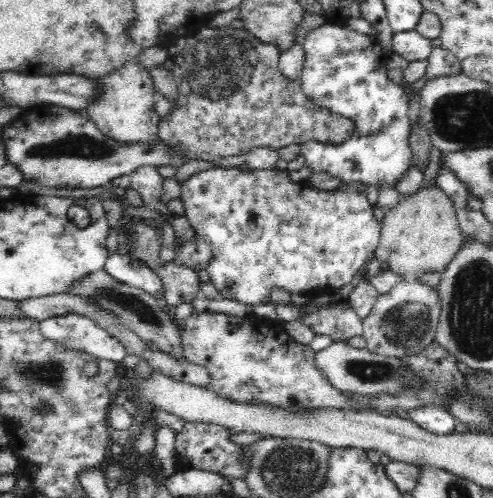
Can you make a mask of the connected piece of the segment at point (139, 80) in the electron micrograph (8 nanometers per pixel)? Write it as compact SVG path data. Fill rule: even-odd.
M132 61L125 67L94 81L100 84L100 90L104 94L96 104L88 107L87 114L104 136L125 146L132 146L132 143L146 143L152 148L162 142L158 135L161 120L153 107L155 90L152 77L146 69L142 69L138 63Z

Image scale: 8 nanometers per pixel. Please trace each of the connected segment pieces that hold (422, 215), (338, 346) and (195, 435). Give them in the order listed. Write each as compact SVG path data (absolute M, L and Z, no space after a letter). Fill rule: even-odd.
M432 184L411 196L402 195L398 207L385 212L381 240L372 258L386 262L386 268L402 280L418 281L423 274L444 272L464 240L453 202Z
M333 341L324 350L314 351L314 362L316 370L321 372L328 385L342 393L352 393L358 396L383 395L384 393L397 397L404 391L419 393L424 387L421 380L403 359L377 355L365 348L353 348L345 341Z
M185 423L185 427L177 433L176 439L176 458L178 468L182 471L190 469L202 469L215 473L225 473L226 476L234 478L244 478L248 472L248 467L242 467L238 452L240 445L230 441L230 430L218 424L206 423Z

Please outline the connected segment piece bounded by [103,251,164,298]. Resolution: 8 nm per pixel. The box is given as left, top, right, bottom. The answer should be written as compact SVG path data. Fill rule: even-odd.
M108 252L103 270L116 281L134 288L141 288L153 298L164 297L160 277L130 254Z

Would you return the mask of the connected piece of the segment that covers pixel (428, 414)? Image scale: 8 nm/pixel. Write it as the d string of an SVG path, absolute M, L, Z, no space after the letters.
M428 404L406 410L406 412L408 413L408 418L426 432L431 432L435 435L454 433L454 417L439 405Z

